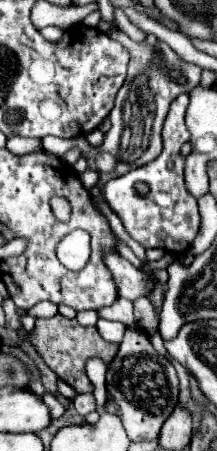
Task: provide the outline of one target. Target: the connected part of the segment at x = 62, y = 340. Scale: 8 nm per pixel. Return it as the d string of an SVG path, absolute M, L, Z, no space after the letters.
M56 314L54 318L36 320L34 330L30 332L30 342L36 346L40 356L44 356L46 364L80 394L94 392L94 384L88 380L88 374L86 374L86 360L96 356L96 358L102 358L106 364L110 364L118 352L118 344L106 342L96 328L82 326L76 320L68 320L60 314Z

